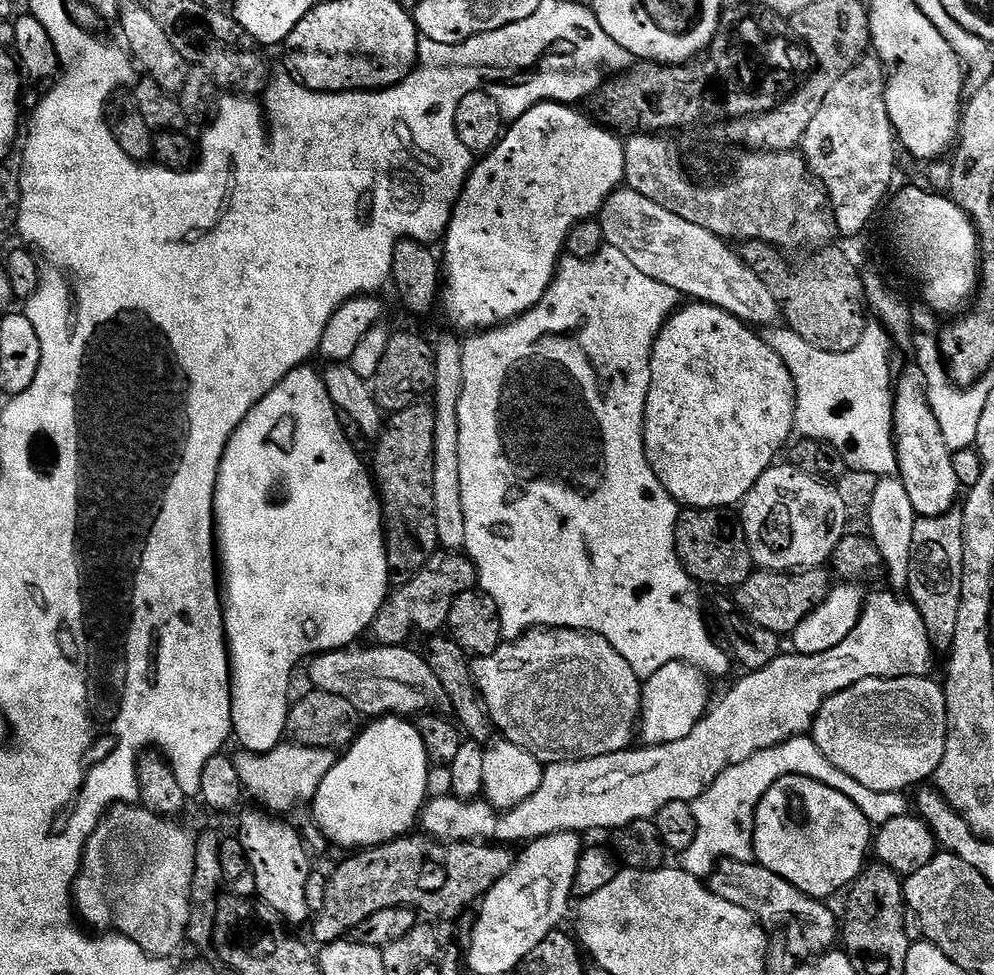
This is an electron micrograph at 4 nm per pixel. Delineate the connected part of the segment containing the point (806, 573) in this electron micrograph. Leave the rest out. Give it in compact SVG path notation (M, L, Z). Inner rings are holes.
M824 566L794 572L756 570L745 584L735 589L735 607L751 624L757 624L777 634L791 634L828 597L833 587L833 577Z

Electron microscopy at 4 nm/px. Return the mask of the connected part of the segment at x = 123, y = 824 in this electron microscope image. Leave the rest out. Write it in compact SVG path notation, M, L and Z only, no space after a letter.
M117 804L104 813L84 848L84 863L74 885L75 911L84 915L89 929L104 930L108 923L112 923L119 935L138 942L148 956L161 958L172 958L180 943L185 943L190 925L188 906L196 836L176 822L136 804Z

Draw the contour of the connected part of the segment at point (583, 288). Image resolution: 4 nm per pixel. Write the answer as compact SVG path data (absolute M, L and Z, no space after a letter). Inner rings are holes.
M605 246L601 248L598 255L592 257L591 260L579 260L573 256L565 255L560 261L560 267L556 269L556 277L546 290L546 294L529 312L522 314L517 320L509 320L508 323L501 324L499 328L477 331L463 341L462 398L458 398L458 475L462 482L462 514L466 514L466 542L464 543L463 551L466 553L468 559L471 560L472 565L476 567L479 591L485 592L488 596L492 596L498 606L498 614L502 622L502 634L504 635L505 641L511 642L513 640L519 640L525 632L534 628L562 627L576 628L580 632L593 632L596 636L606 638L606 642L610 642L610 646L614 646L614 650L618 650L618 654L622 654L622 658L626 658L626 662L630 662L630 670L634 670L634 674L639 676L641 681L649 680L651 676L658 674L658 670L662 670L662 666L666 666L675 660L681 660L684 664L694 666L699 672L703 672L704 675L709 678L724 676L731 668L734 668L729 653L725 651L723 647L720 649L719 646L708 637L708 628L704 625L704 612L700 609L701 589L698 587L696 581L692 579L692 575L682 566L682 562L676 553L676 523L682 511L681 505L677 504L675 498L669 494L666 486L662 486L662 482L658 482L658 474L654 474L654 470L646 458L646 450L644 449L644 407L646 406L648 391L650 390L652 348L656 345L656 339L660 336L664 324L672 317L672 313L681 307L681 304L682 297L680 293L673 290L670 286L662 286L662 282L655 275L647 276L647 274L620 249L620 246Z

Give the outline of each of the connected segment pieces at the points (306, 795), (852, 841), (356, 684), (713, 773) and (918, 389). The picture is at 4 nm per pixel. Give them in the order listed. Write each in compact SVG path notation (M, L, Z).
M282 742L269 752L240 750L237 753L234 759L245 793L249 797L252 795L261 809L273 814L288 814L284 812L290 811L295 804L315 800L318 786L322 786L322 778L330 774L338 759L331 748L308 748L295 742Z
M787 776L774 782L774 786L766 790L756 811L752 843L755 863L770 870L770 874L778 874L778 878L786 878L790 886L802 890L802 894L813 896L815 900L827 901L828 896L835 892L843 893L853 884L864 871L873 844L874 828L868 823L862 810L858 810L858 806L854 806L854 802L846 798L846 794L810 778Z
M349 646L335 652L321 652L319 656L311 657L307 665L308 676L312 679L311 687L317 692L338 694L338 698L346 698L346 702L353 704L364 718L379 718L393 714L401 718L412 718L429 710L443 709L440 707L448 704L446 690L442 690L442 682L434 678L430 666L419 651L411 652L411 647L408 646L360 647Z
M887 591L877 596L869 595L865 599L864 613L858 618L858 626L854 626L854 630L850 630L848 637L838 642L834 650L813 656L781 654L762 671L741 675L741 680L717 704L715 701L709 707L698 726L694 726L694 730L690 730L682 742L640 746L640 749L637 747L627 752L606 754L602 758L547 765L542 786L534 790L526 802L507 810L497 811L483 798L460 800L450 795L429 799L418 817L422 828L424 824L423 831L441 842L531 842L555 832L585 834L591 828L615 830L630 822L653 819L658 810L670 802L697 800L730 766L738 766L762 750L784 744L791 736L811 733L818 710L822 710L822 706L834 694L870 678L890 680L894 676L928 676L931 673L934 649L926 634L926 622L922 622L922 614L918 614L911 600L899 600L895 591Z
M919 375L904 376L901 380L899 377L895 381L892 435L896 442L898 479L906 486L906 494L910 494L910 506L914 506L917 517L941 516L953 511L962 492L951 466L954 452L938 426L938 418L934 418L926 385Z

